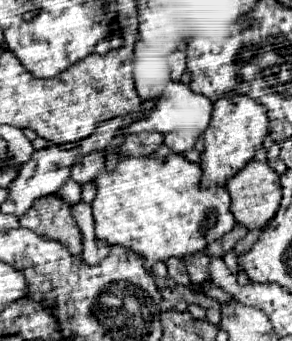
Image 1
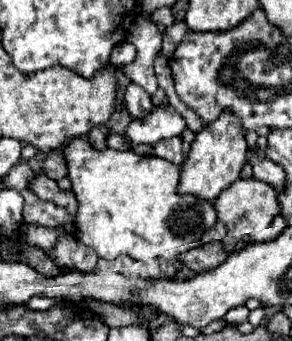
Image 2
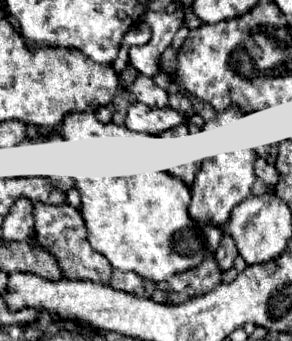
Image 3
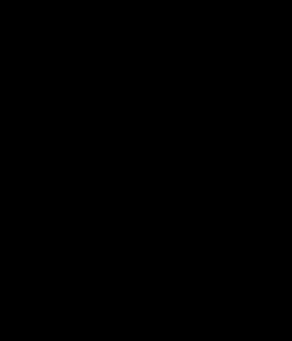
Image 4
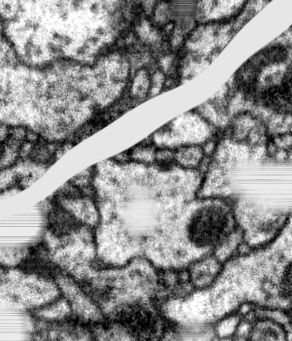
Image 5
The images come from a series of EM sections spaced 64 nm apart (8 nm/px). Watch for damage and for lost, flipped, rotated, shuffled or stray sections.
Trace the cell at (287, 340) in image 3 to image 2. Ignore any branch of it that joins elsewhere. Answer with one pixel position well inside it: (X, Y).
(279, 326)

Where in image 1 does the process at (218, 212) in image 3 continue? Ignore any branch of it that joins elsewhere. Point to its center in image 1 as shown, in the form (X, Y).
(237, 130)

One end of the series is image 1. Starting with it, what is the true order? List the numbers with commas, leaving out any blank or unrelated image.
1, 5, 2, 3

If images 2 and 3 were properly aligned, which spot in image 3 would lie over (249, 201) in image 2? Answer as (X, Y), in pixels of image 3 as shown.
(261, 213)

